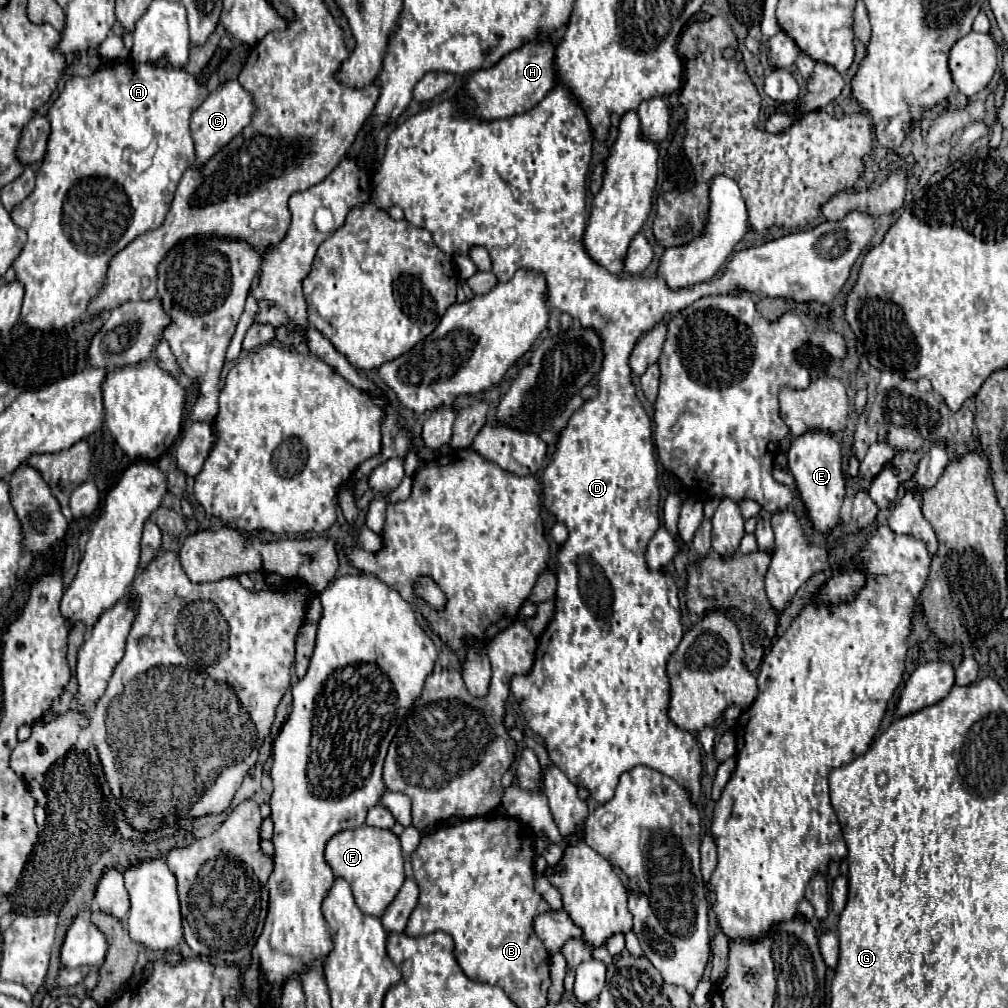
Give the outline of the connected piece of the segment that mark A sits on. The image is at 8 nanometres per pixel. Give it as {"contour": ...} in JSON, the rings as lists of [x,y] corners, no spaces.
{"contour":[[[134,60],[128,62],[114,62],[110,66],[106,66],[104,70],[94,72],[92,76],[80,78],[74,76],[72,80],[66,82],[64,90],[60,92],[60,96],[54,100],[54,104],[50,106],[48,112],[48,120],[52,124],[52,134],[48,140],[48,152],[46,158],[36,174],[36,188],[34,192],[12,210],[12,222],[26,230],[28,240],[24,244],[22,254],[16,258],[14,262],[14,270],[16,270],[16,280],[22,282],[24,286],[24,304],[22,304],[22,322],[32,328],[32,330],[42,330],[42,332],[50,332],[50,330],[60,330],[76,320],[80,320],[86,310],[90,300],[98,294],[98,290],[102,288],[104,280],[106,280],[106,268],[108,262],[114,254],[118,254],[122,248],[126,248],[136,236],[158,228],[164,218],[166,212],[170,208],[170,202],[174,198],[174,190],[182,178],[182,174],[186,172],[186,168],[190,168],[190,164],[194,164],[194,142],[190,136],[190,116],[192,112],[206,100],[208,88],[204,84],[200,84],[192,74],[188,74],[184,68],[162,68],[162,66],[152,66],[152,64],[138,64]]]}

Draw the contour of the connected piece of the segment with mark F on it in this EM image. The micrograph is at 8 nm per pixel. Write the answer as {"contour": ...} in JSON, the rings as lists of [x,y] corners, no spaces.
{"contour":[[[360,826],[356,830],[342,830],[332,836],[326,844],[324,852],[326,862],[330,864],[336,878],[344,878],[354,894],[358,908],[370,916],[382,916],[388,904],[396,898],[400,886],[404,884],[404,858],[398,836],[390,830]]]}

